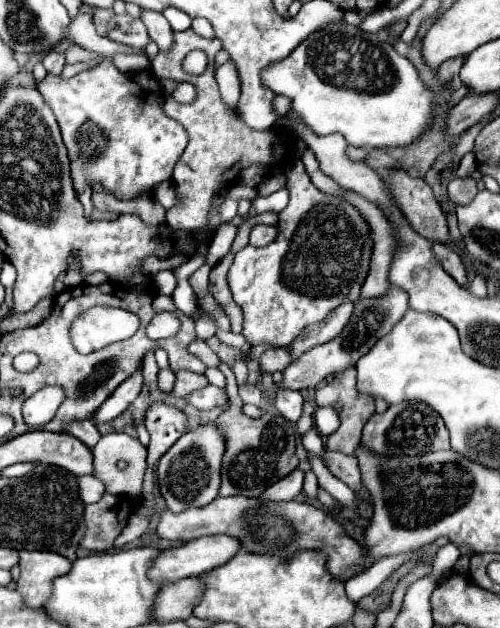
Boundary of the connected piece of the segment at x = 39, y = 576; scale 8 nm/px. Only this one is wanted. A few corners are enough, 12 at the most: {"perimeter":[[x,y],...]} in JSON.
{"perimeter":[[20,552],[16,590],[42,608],[72,562],[54,552]]}

